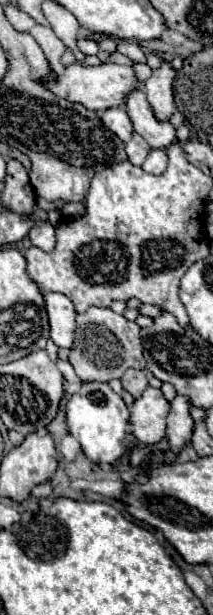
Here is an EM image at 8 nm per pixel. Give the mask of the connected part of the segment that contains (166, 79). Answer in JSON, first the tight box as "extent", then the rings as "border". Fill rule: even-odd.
{"extent":[143,62,175,120],"border":[[[163,62],[157,70],[153,70],[151,78],[143,84],[143,92],[149,98],[149,104],[153,106],[153,112],[161,120],[169,120],[171,114],[175,112],[175,102],[173,102],[173,78],[175,70],[171,68],[169,62]]]}

